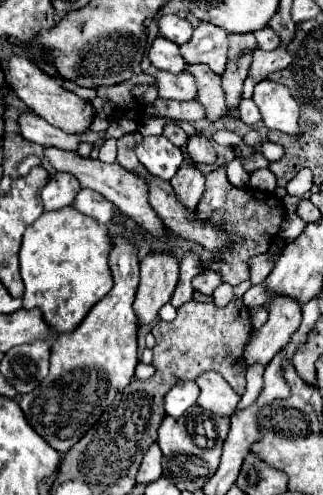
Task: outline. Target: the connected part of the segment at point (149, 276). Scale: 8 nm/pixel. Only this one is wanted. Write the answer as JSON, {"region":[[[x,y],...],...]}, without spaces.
{"region":[[[150,253],[144,257],[144,261],[140,263],[140,285],[138,285],[138,293],[134,301],[134,311],[136,311],[140,327],[152,323],[158,317],[160,307],[166,305],[174,293],[176,281],[178,281],[178,261],[172,255]]]}

